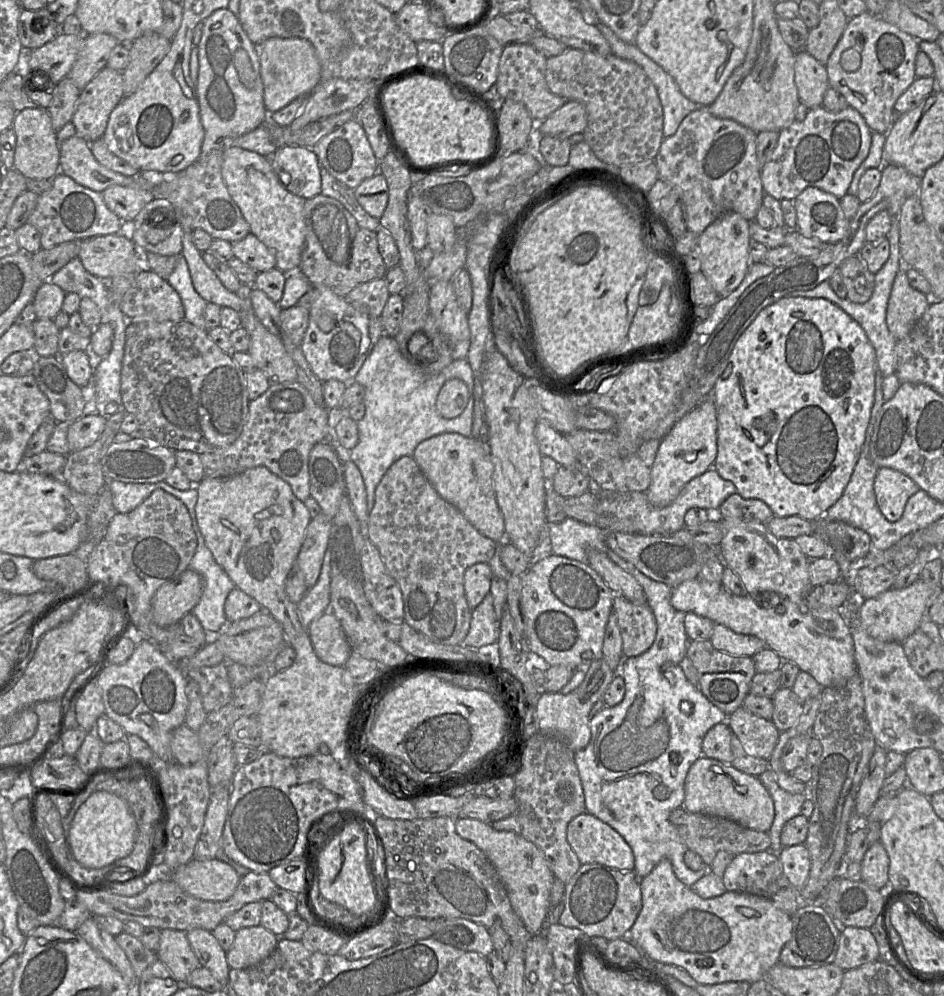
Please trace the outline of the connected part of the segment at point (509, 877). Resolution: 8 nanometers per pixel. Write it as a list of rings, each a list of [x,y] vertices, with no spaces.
[[[455,818],[455,829],[462,838],[473,842],[489,859],[500,877],[515,913],[526,929],[536,935],[544,929],[550,907],[550,892],[555,876],[542,851],[523,836],[496,830],[491,823],[474,818]]]

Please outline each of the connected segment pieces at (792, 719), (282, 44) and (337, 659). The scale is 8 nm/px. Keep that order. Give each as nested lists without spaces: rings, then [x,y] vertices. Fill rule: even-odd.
[[[780,688],[772,697],[772,722],[781,732],[791,729],[798,721],[803,711],[803,701],[788,688]]]
[[[271,37],[257,47],[264,86],[264,105],[268,113],[277,112],[299,97],[306,97],[321,82],[321,66],[308,40]]]
[[[326,611],[307,628],[317,657],[333,666],[344,666],[352,650],[345,633],[333,613]]]

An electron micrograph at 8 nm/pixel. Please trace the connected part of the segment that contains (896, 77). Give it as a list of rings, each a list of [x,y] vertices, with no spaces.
[[[864,12],[848,20],[840,40],[825,64],[829,86],[845,97],[848,105],[861,114],[872,131],[887,134],[893,124],[895,102],[916,79],[915,59],[919,50],[917,39],[883,21],[880,16]]]

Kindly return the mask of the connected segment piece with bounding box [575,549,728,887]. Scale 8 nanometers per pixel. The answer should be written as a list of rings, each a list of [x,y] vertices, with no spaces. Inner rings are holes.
[[[611,549],[605,554],[642,586],[647,604],[656,619],[657,633],[647,651],[639,656],[623,659],[620,665],[620,674],[625,683],[623,700],[615,706],[605,706],[590,719],[591,739],[587,746],[575,752],[575,762],[585,796],[585,812],[609,824],[623,836],[634,854],[633,871],[640,878],[646,877],[662,859],[666,858],[671,862],[676,877],[691,887],[709,872],[710,868],[705,866],[693,871],[686,866],[684,854],[688,848],[680,837],[677,827],[669,821],[669,815],[676,808],[684,808],[685,779],[691,765],[703,756],[704,736],[712,727],[725,722],[728,716],[713,705],[698,687],[687,680],[680,666],[680,662],[686,657],[690,640],[684,626],[686,613],[676,610],[671,605],[672,588],[648,578]],[[683,701],[690,704],[689,713],[681,710]]]

